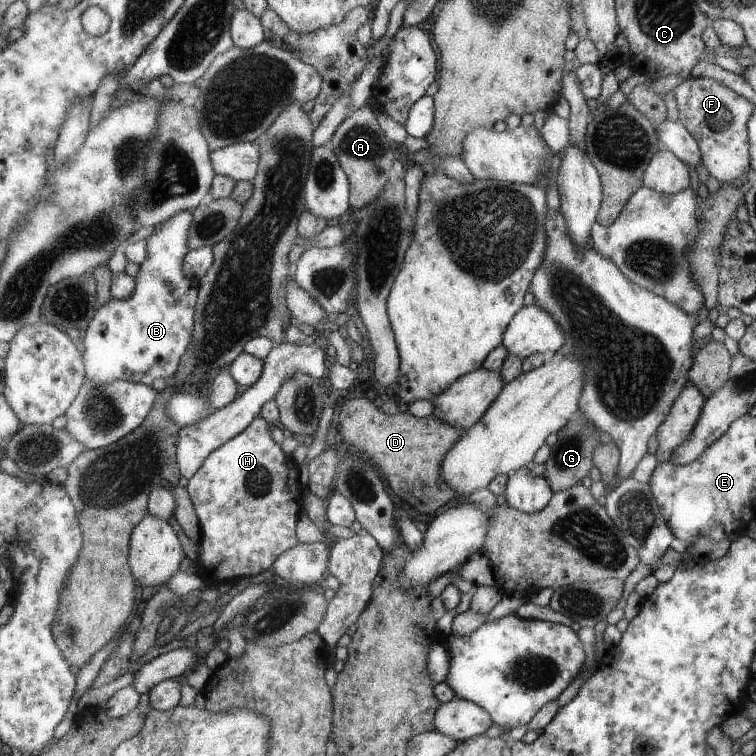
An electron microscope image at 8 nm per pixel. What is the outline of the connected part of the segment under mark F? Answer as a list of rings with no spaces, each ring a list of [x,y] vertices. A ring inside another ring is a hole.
[[[690,77],[683,80],[673,92],[680,111],[677,122],[696,138],[702,165],[708,173],[720,183],[742,180],[742,176],[750,172],[752,164],[748,123],[755,105],[712,78]]]

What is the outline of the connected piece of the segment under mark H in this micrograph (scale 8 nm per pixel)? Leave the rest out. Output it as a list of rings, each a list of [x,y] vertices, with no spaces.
[[[260,416],[245,431],[214,451],[202,464],[197,475],[188,479],[185,490],[190,496],[201,532],[198,564],[192,570],[208,587],[222,589],[230,580],[255,577],[270,569],[282,552],[298,544],[296,535],[300,512],[298,466],[272,440],[270,424]]]

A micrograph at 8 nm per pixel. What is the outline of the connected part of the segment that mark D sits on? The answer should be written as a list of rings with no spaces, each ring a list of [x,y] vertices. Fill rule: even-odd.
[[[354,398],[346,402],[340,410],[340,419],[339,438],[371,456],[390,490],[394,490],[398,498],[408,502],[418,512],[432,514],[456,496],[458,490],[452,488],[442,476],[442,463],[460,436],[465,434],[464,429],[446,424],[433,416],[414,417],[408,411],[388,416],[366,398]]]

